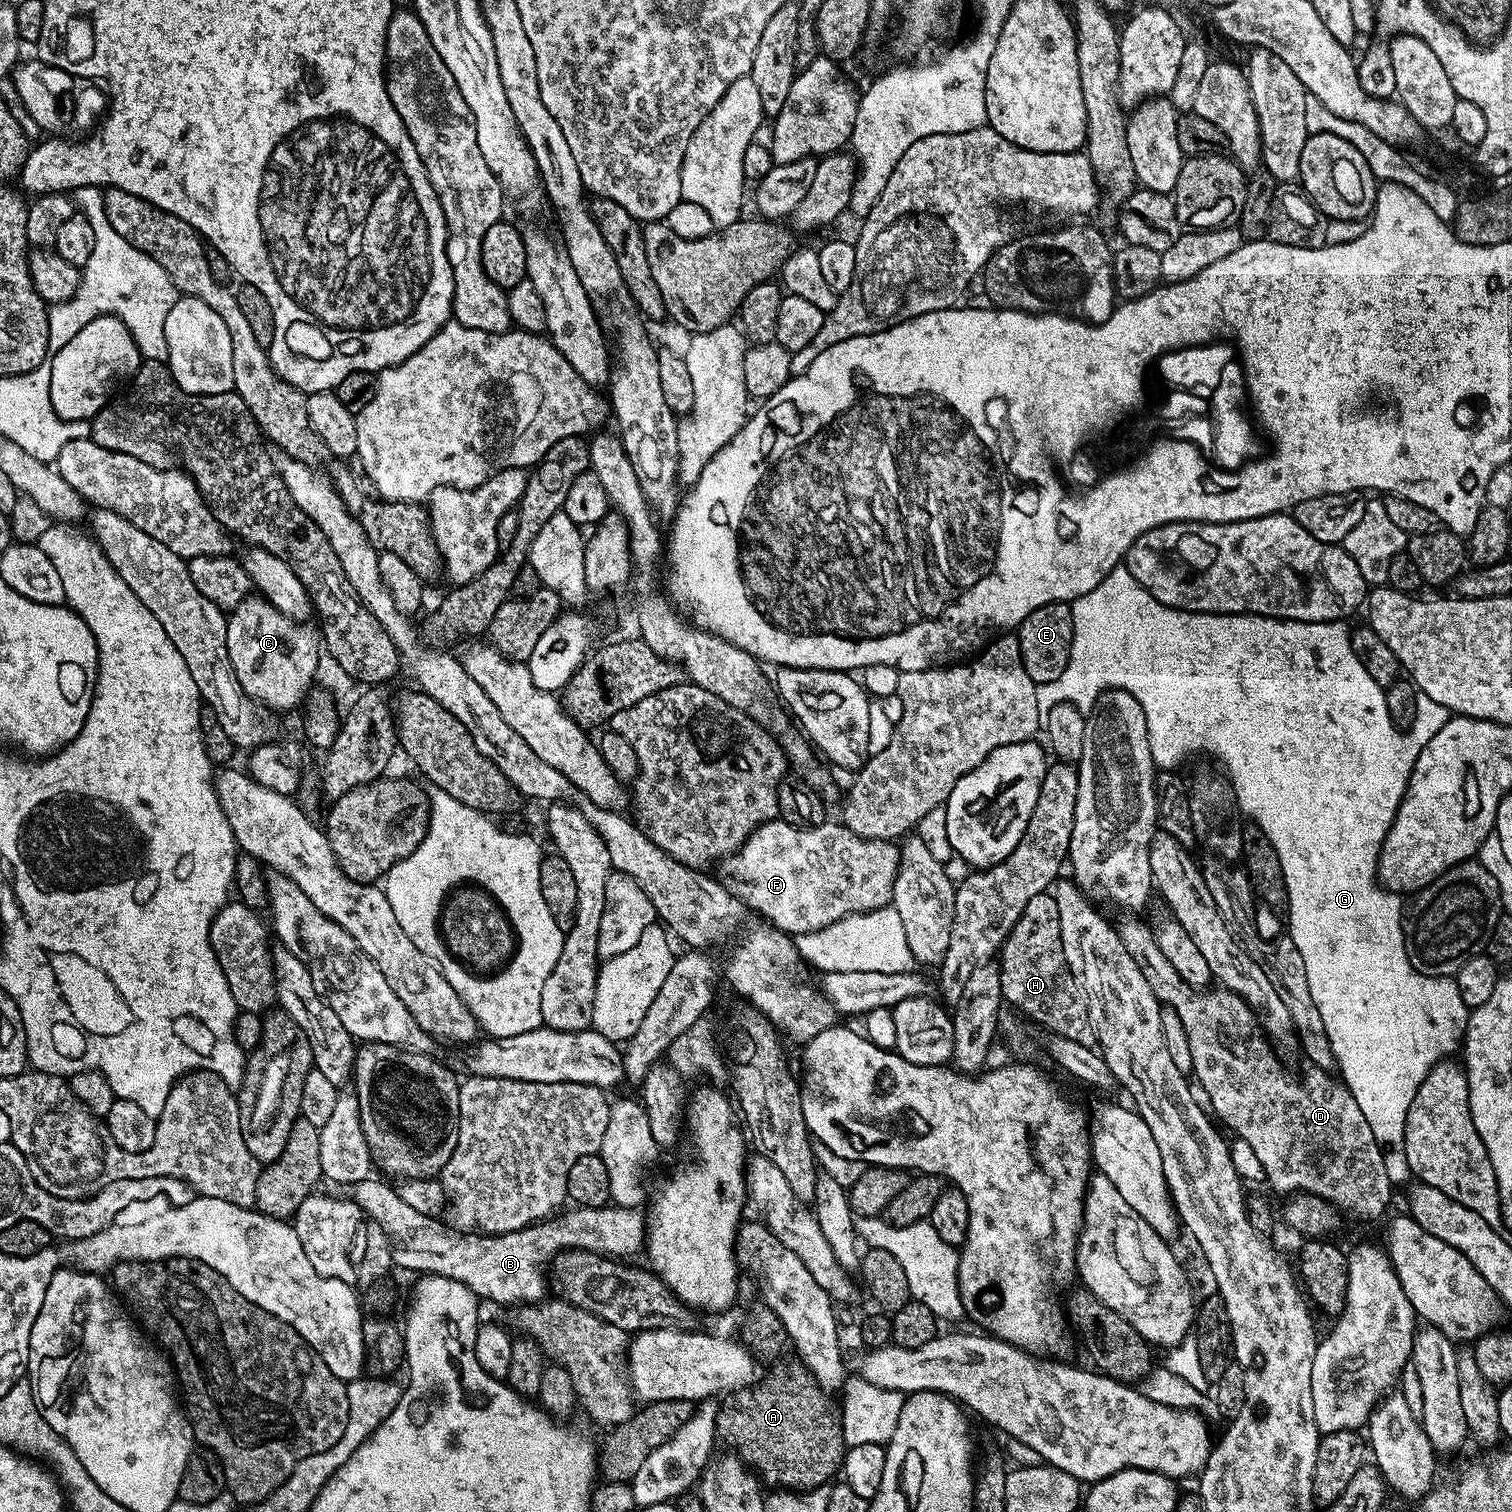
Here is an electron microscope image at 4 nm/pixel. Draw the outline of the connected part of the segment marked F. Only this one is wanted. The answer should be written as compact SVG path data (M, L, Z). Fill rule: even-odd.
M774 819L767 820L766 823L756 828L750 834L750 838L746 841L739 850L732 853L727 860L719 865L719 875L722 877L722 883L732 895L738 897L743 902L745 909L758 912L765 916L767 923L773 928L779 928L780 931L789 934L799 934L802 932L813 932L814 930L822 930L826 926L830 926L834 922L838 922L842 918L846 918L855 912L873 912L879 908L886 908L891 905L892 891L894 890L894 882L896 875L900 869L900 849L893 841L890 840L867 840L858 834L854 834L848 828L845 828L843 823L825 822L819 824L816 828L796 828L793 824L787 824L785 820Z

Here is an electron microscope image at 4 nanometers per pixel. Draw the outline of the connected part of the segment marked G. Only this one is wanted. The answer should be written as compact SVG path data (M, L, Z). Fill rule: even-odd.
M1123 566L1110 570L1110 574L1106 574L1106 578L1098 582L1098 586L1094 586L1094 590L1071 601L1071 606L1070 658L1066 662L1066 670L1062 670L1062 678L1039 685L1041 701L1048 706L1073 704L1077 710L1087 714L1092 711L1101 692L1110 688L1124 688L1130 694L1134 694L1134 698L1138 698L1138 706L1142 706L1146 714L1150 754L1157 769L1179 769L1178 766L1183 760L1198 755L1200 751L1204 751L1208 756L1217 756L1224 763L1223 771L1236 795L1237 809L1255 827L1260 828L1262 834L1266 834L1266 838L1270 838L1270 846L1274 846L1278 854L1278 862L1284 875L1284 887L1288 889L1286 932L1297 947L1298 953L1302 954L1310 995L1319 1013L1322 1014L1326 1038L1329 1039L1339 1077L1348 1087L1350 1094L1354 1094L1358 1110L1366 1114L1370 1130L1374 1130L1374 1138L1382 1148L1386 1178L1390 1178L1393 1186L1407 1185L1412 1171L1404 1149L1404 1127L1410 1102L1414 1102L1414 1094L1418 1086L1422 1086L1426 1074L1430 1074L1430 1070L1441 1060L1451 1057L1455 1048L1457 1051L1461 1047L1464 1032L1468 1029L1470 1011L1466 1002L1462 1002L1462 994L1458 994L1458 986L1453 977L1422 974L1412 965L1406 954L1401 897L1388 891L1376 874L1376 867L1380 861L1380 843L1386 838L1398 814L1398 806L1408 789L1408 779L1414 770L1418 754L1424 748L1424 740L1421 737L1408 736L1412 734L1405 734L1394 726L1386 706L1385 689L1381 688L1378 682L1374 682L1370 674L1366 674L1366 666L1362 666L1362 662L1352 649L1349 629L1347 627L1344 629L1345 625L1339 620L1298 622L1276 620L1272 616L1249 616L1239 612L1181 612L1178 608L1171 608L1158 602L1137 582L1134 574L1130 574L1130 570Z

